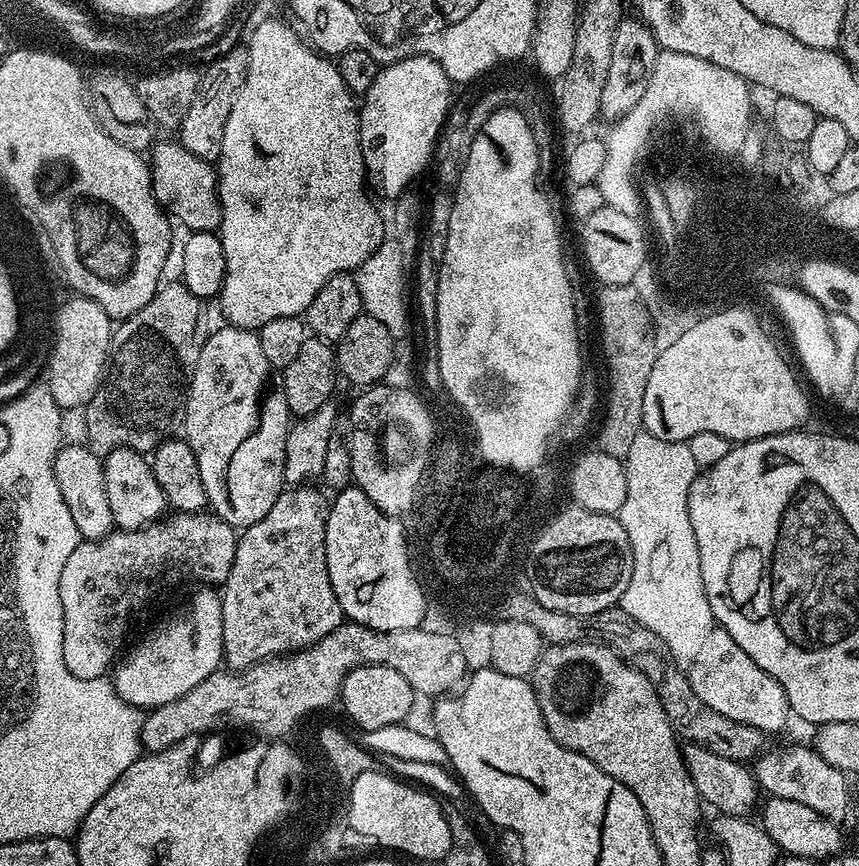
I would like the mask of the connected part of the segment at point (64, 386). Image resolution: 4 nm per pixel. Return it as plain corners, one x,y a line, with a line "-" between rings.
76,294
60,308
54,317
54,339
51,341
52,357
48,360
46,387
52,392
54,402
61,410
79,409
94,398
112,351
114,321
111,316
90,298

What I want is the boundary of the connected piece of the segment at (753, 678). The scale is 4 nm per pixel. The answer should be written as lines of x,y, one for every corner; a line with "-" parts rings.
713,627
710,634
702,642
701,649
698,650
694,660
689,665
687,677
694,687
694,692
706,706
712,710
717,710
718,714
726,715
732,721
738,721
740,724
752,725
765,734
771,734
782,729
787,720
791,717
791,708
789,700
786,698
785,690
779,686
777,680
764,670
738,644
734,638
730,638
724,628

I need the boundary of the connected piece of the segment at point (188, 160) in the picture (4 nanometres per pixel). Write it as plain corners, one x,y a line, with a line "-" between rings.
175,139
162,140
150,152
152,193
160,207
173,221
181,220
188,232
216,232
220,227
217,169
209,161
190,154

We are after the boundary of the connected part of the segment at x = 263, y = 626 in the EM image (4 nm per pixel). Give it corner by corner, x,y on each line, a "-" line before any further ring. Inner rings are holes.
292,486
281,492
278,502
270,506
266,518
254,522
254,526
243,529
239,533
236,549
234,550
234,566
230,566
230,574
225,578
222,591
220,592
220,601
222,602
222,642
224,643
223,663
232,670
243,670
251,668
254,664
259,664
262,660
279,658
285,654
299,652
302,648
308,648
316,644
326,634
330,634
339,624
345,623
346,617
338,598
334,594
334,586
330,586
330,574
326,566
326,522
328,521
329,501
324,500
325,493
316,486

